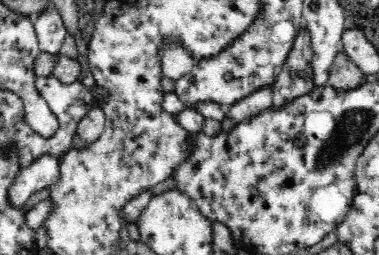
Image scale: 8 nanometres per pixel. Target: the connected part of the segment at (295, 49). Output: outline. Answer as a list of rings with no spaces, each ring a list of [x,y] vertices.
[[[307,21],[300,24],[285,62],[278,67],[275,82],[271,85],[272,105],[270,110],[279,110],[295,99],[312,91],[312,66],[310,59],[311,33]]]

